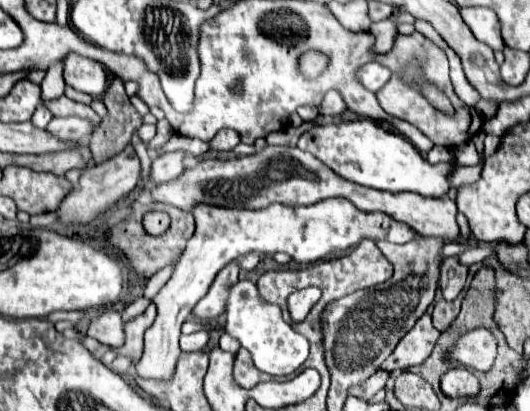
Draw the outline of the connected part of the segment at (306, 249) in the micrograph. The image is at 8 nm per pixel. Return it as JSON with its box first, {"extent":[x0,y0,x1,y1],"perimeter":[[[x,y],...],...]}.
{"extent":[136,198,416,380],"perimeter":[[[328,198],[312,206],[270,204],[260,210],[230,210],[200,204],[198,208],[194,208],[194,218],[194,236],[190,238],[180,260],[176,262],[172,278],[154,296],[158,316],[144,334],[144,354],[136,362],[136,372],[142,378],[168,380],[174,374],[174,366],[180,356],[180,326],[192,314],[196,302],[206,296],[216,274],[234,258],[240,258],[246,252],[258,252],[268,256],[276,252],[286,252],[298,264],[308,264],[324,258],[330,252],[356,246],[364,238],[388,240],[396,244],[404,244],[416,238],[416,232],[412,232],[406,224],[390,220],[390,216],[382,212],[366,214],[344,198]]]}

